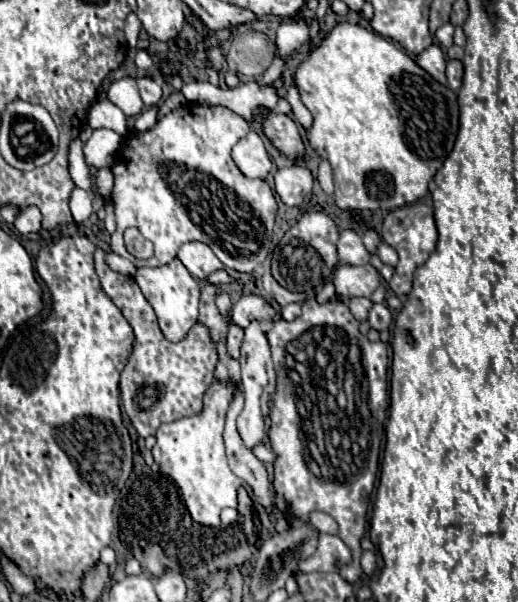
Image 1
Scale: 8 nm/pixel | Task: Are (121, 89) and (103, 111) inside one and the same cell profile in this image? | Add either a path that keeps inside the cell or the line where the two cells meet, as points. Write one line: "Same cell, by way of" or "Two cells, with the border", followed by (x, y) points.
Two cells, with the border (103, 95), (108, 97), (108, 100), (113, 105), (121, 108), (122, 112), (130, 120)

